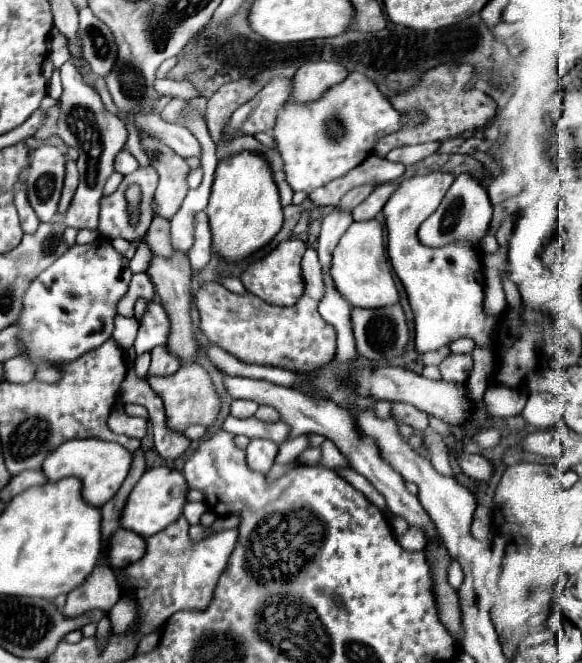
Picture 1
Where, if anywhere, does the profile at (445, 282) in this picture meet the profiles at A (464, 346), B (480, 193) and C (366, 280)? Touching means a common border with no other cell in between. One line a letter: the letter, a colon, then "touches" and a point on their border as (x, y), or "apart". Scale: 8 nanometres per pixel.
A: touches (464, 337)
B: touches (448, 243)
C: touches (385, 250)

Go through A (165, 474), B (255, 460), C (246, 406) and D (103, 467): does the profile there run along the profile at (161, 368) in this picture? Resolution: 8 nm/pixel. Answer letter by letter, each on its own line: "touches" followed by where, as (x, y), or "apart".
A: apart
B: apart
C: apart
D: apart

